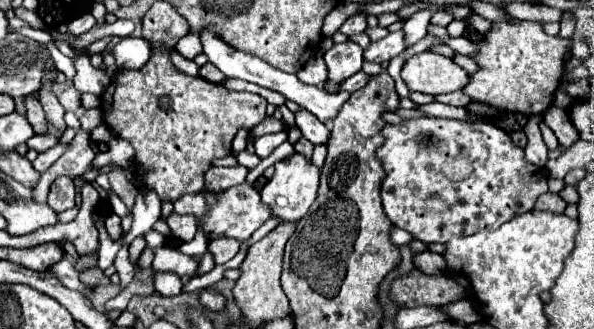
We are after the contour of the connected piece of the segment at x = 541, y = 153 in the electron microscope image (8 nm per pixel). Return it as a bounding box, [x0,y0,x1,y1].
[524,114,548,166]

